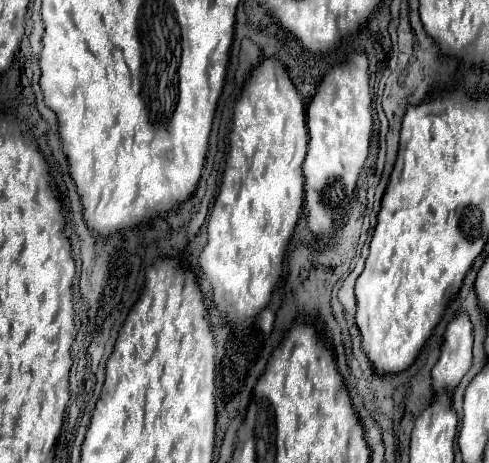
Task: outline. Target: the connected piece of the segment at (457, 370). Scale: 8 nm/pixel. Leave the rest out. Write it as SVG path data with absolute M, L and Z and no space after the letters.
M459 312L445 330L441 356L433 366L433 390L453 392L473 364L473 328L469 316Z

